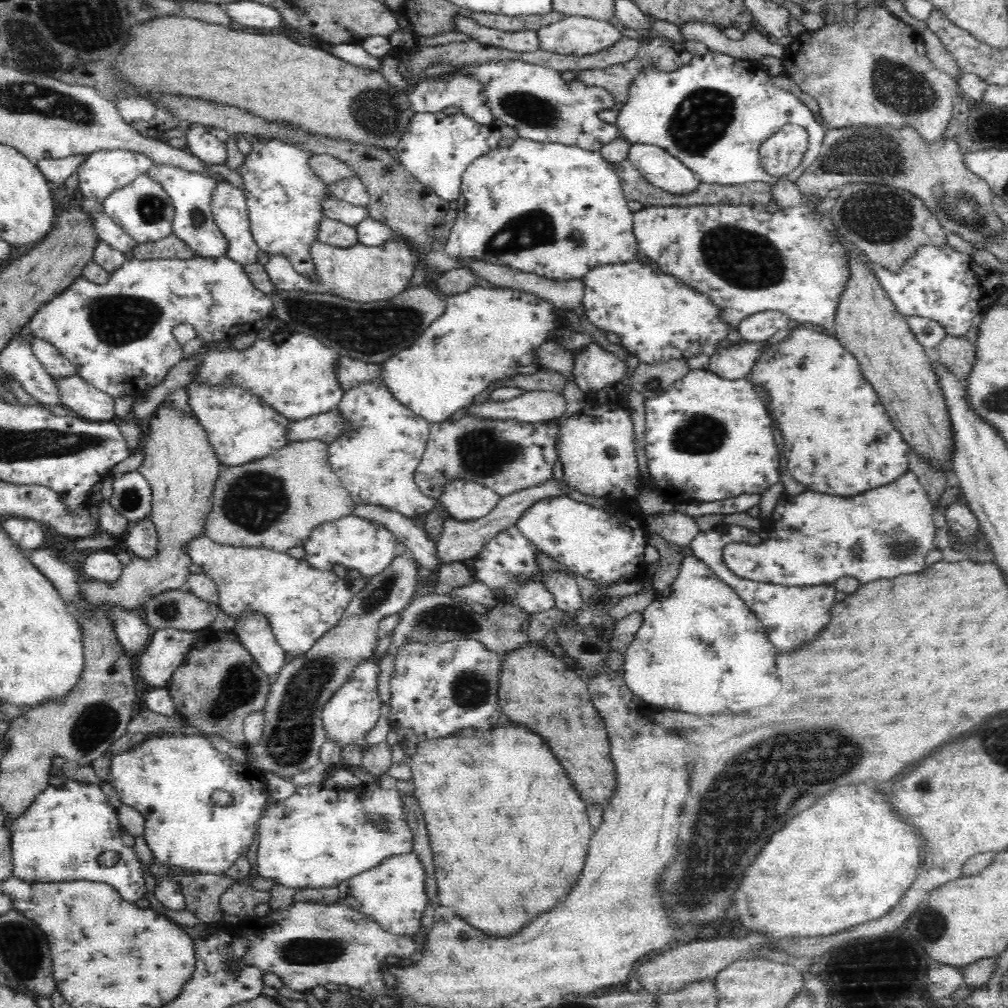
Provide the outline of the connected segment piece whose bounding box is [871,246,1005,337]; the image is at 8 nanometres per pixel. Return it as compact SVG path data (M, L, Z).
M920 248L898 274L872 263L871 266L898 311L906 317L922 316L935 320L950 336L965 336L970 330L972 318L976 318L983 309L993 307L1005 291L1000 283L1000 271L991 266L982 268L973 258L958 254L952 248Z

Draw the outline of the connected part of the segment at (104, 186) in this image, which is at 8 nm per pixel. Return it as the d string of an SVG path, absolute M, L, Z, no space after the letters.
M124 148L118 150L98 150L86 155L76 168L77 188L83 203L102 206L103 200L114 191L128 186L134 179L147 172L153 160L142 154Z

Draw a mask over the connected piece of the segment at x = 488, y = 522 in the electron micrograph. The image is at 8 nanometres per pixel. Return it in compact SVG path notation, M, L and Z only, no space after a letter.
M550 479L543 485L522 489L513 495L501 498L496 508L493 509L493 512L490 512L490 515L484 516L484 518L475 521L459 521L449 517L442 524L442 534L440 534L437 543L440 566L456 561L466 562L467 560L471 560L478 554L479 550L482 550L482 546L490 538L496 536L502 530L516 525L518 518L522 516L529 506L532 506L532 503L538 502L538 500L542 500L546 496L564 495L564 492L568 492L568 490L571 490L571 488L568 487L568 483L564 483L564 480L558 482L558 480Z

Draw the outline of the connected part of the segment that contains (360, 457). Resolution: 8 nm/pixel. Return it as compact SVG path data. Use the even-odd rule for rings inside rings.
M378 380L367 381L346 390L339 409L353 422L353 429L329 444L329 463L334 474L342 481L343 487L349 490L353 501L357 505L381 506L389 512L398 512L410 518L422 518L435 511L437 499L426 496L414 480L414 470L426 450L432 424L398 402L390 389Z

